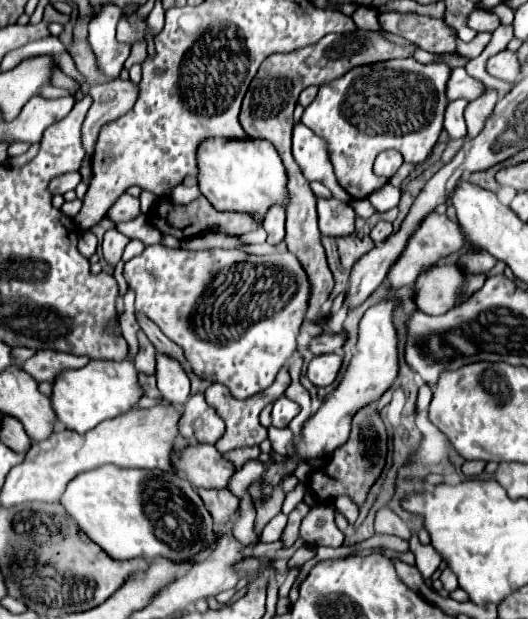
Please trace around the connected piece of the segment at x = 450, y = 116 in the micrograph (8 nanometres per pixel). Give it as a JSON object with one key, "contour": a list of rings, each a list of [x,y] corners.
{"contour":[[[459,98],[453,100],[447,110],[445,110],[445,132],[449,134],[449,140],[455,138],[463,138],[467,134],[467,126],[465,126],[465,118],[463,118],[463,110],[469,102]]]}

